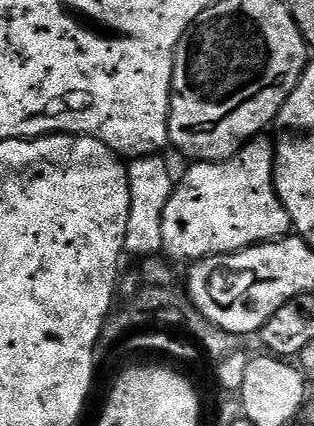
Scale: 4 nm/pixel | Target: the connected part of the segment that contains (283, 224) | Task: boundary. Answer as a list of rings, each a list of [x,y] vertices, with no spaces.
[[[257,136],[251,142],[245,142],[234,157],[224,162],[196,162],[189,166],[192,167],[185,172],[184,179],[175,183],[162,212],[163,253],[173,263],[193,263],[199,258],[209,258],[211,254],[233,254],[260,242],[287,238],[293,233],[290,216],[276,195],[276,147],[271,137]]]

